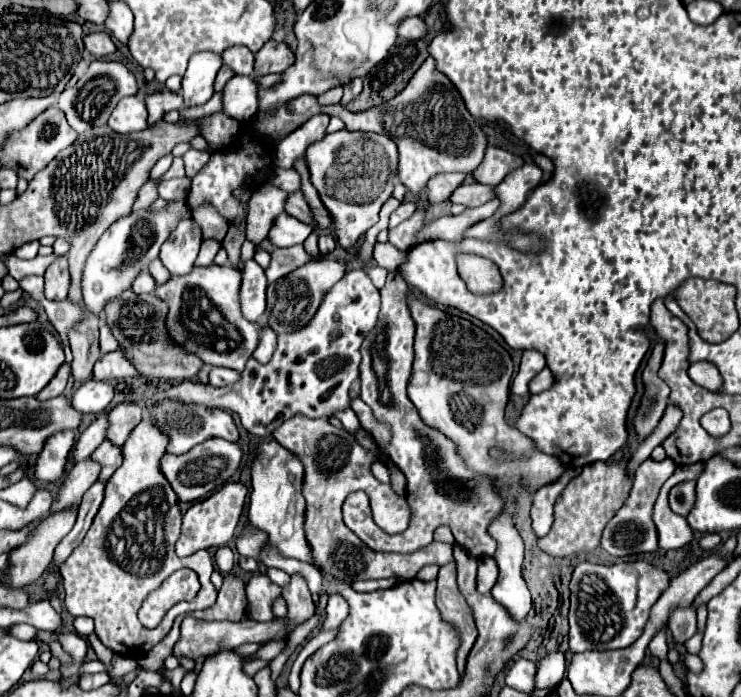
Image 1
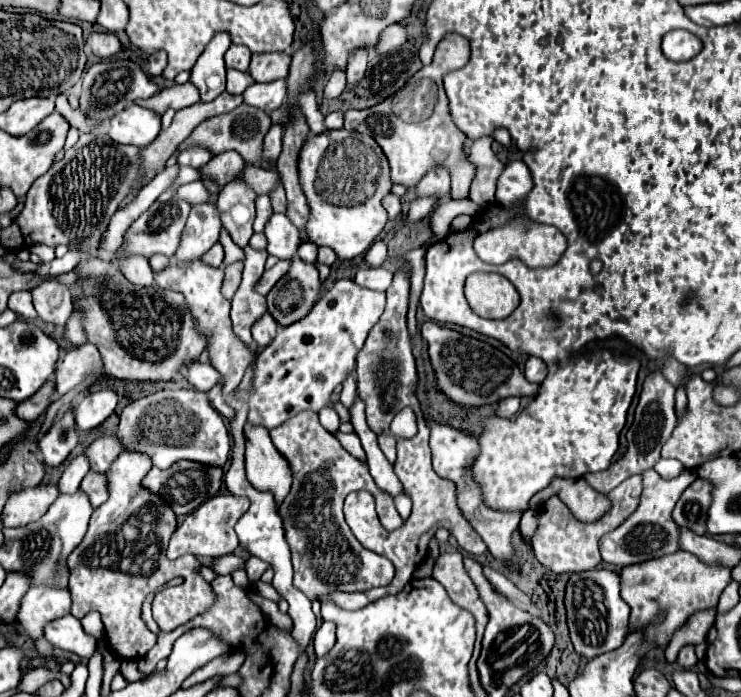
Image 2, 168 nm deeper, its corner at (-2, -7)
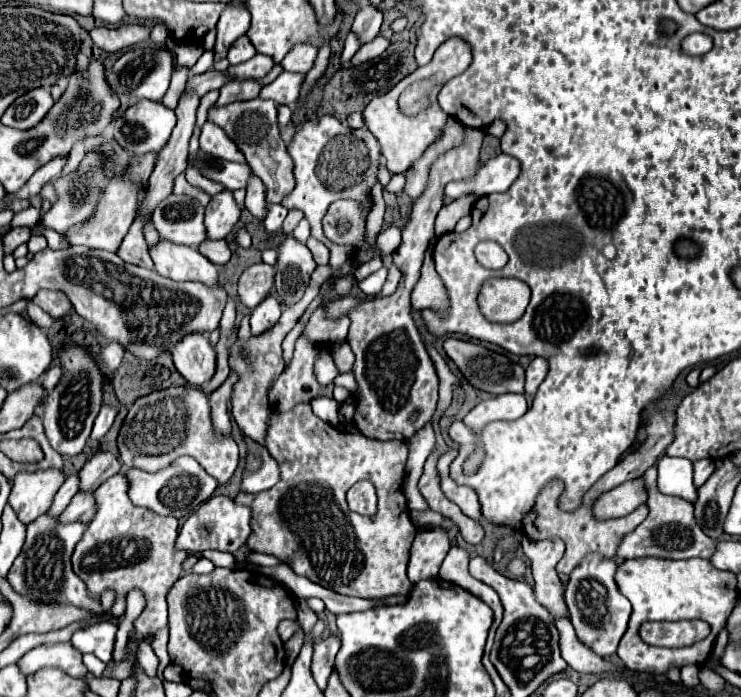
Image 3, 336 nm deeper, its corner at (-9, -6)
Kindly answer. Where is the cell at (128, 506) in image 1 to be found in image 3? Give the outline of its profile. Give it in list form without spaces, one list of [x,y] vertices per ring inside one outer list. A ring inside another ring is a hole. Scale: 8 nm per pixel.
[[[123,472],[111,476],[101,484],[97,494],[97,514],[89,522],[81,542],[73,552],[73,572],[85,582],[91,598],[99,600],[105,590],[115,592],[111,608],[113,616],[121,616],[125,610],[125,594],[141,590],[145,596],[145,608],[133,622],[135,632],[147,642],[153,642],[155,633],[164,627],[164,599],[173,585],[173,578],[181,578],[187,552],[173,552],[177,538],[177,518],[159,516],[151,510],[137,508],[129,502],[129,480]]]

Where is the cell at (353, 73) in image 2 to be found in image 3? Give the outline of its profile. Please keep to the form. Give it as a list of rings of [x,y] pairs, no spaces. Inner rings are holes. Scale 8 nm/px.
[[[363,6],[355,16],[351,32],[363,46],[379,34],[379,28],[381,28],[381,12],[377,12],[373,6]]]

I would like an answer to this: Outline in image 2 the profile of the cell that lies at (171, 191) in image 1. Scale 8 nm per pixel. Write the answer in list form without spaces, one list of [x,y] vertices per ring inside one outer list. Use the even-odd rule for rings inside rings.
[[[192,181],[192,183],[186,183],[182,185],[178,191],[176,191],[176,197],[178,199],[184,199],[184,201],[190,201],[192,205],[196,203],[204,203],[212,197],[212,193],[204,187],[202,181]]]

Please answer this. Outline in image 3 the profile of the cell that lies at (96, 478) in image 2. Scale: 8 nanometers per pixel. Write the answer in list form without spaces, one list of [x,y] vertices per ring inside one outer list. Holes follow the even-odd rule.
[[[93,490],[87,492],[79,492],[75,494],[75,498],[71,500],[71,504],[65,508],[65,512],[61,514],[63,522],[89,522],[97,512],[97,502],[93,496]]]

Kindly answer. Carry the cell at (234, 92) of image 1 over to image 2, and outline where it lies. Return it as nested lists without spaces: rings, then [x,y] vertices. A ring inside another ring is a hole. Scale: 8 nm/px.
[[[286,81],[274,83],[254,83],[244,91],[244,103],[264,109],[266,113],[276,111],[286,101]]]

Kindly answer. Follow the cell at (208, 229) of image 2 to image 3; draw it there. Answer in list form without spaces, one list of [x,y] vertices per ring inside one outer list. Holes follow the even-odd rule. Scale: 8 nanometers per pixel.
[[[223,190],[223,192],[215,194],[205,208],[207,240],[227,238],[227,234],[237,224],[239,214],[241,214],[241,210],[237,208],[237,204],[233,200],[233,194],[229,190]]]

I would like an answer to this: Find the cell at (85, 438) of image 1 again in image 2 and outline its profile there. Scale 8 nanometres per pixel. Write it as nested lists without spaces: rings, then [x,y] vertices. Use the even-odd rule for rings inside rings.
[[[78,455],[76,459],[70,461],[70,465],[66,467],[66,471],[62,473],[60,481],[58,481],[58,489],[60,493],[68,493],[72,495],[74,491],[78,491],[80,487],[80,481],[84,479],[84,475],[88,473],[90,465],[88,465],[88,459],[84,455]]]

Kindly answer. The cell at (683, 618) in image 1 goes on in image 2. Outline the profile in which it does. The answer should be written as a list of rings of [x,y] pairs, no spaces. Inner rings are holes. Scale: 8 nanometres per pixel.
[[[686,645],[686,647],[682,647],[682,651],[680,651],[680,655],[678,655],[678,667],[682,667],[682,669],[692,669],[694,665],[696,665],[696,653],[694,653],[694,647],[692,645]]]

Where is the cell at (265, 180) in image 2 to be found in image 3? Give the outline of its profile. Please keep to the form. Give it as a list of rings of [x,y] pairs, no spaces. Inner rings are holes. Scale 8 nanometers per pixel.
[[[199,150],[199,154],[193,160],[193,166],[197,166],[205,176],[221,182],[227,190],[237,190],[237,188],[247,188],[253,170],[247,164],[239,162],[227,162],[221,158],[207,156]]]

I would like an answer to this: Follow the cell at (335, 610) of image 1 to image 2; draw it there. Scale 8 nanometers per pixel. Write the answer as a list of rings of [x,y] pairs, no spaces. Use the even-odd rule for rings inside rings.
[[[324,621],[322,627],[316,631],[314,635],[314,653],[316,653],[316,659],[320,655],[326,655],[336,643],[336,625],[330,623],[330,621]]]

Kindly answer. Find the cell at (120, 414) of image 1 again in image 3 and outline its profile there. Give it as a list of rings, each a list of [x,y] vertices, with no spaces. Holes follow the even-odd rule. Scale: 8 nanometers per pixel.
[[[97,452],[91,460],[81,468],[81,490],[95,490],[99,484],[103,484],[113,474],[121,472],[121,460],[113,456],[111,452]]]

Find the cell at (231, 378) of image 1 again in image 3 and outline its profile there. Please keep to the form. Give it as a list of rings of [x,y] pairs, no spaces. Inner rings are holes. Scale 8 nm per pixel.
[[[191,334],[185,342],[179,342],[173,350],[173,362],[191,386],[201,386],[215,374],[215,352],[207,336],[201,334]]]

